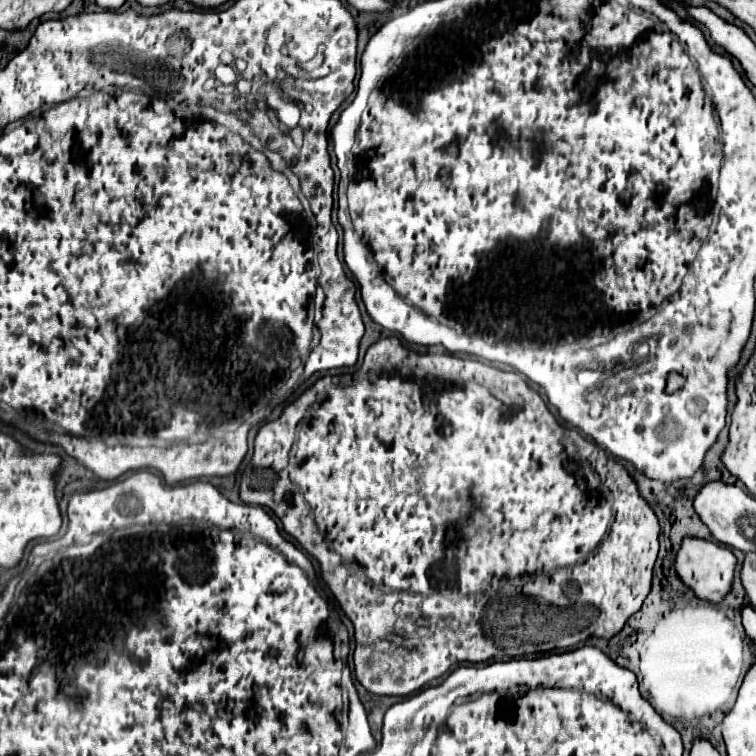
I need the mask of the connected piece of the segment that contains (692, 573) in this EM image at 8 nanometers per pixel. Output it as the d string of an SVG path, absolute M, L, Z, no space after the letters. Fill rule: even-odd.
M687 537L687 539L683 539L683 545L677 551L675 569L681 577L681 581L689 589L693 589L697 597L701 597L703 601L709 601L709 603L721 603L727 597L727 593L733 591L733 577L735 577L735 569L737 569L737 559L727 547L715 545L705 539Z

